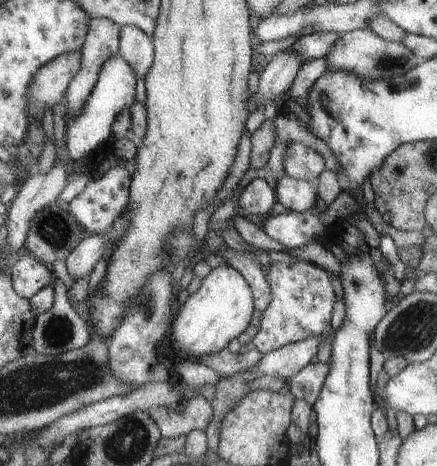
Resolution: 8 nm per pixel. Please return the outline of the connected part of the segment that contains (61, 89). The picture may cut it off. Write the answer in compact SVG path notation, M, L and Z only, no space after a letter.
M70 51L58 55L46 66L40 68L31 81L31 102L28 103L29 126L36 120L42 120L44 108L51 108L65 96L68 85L79 74L81 67L80 51Z

